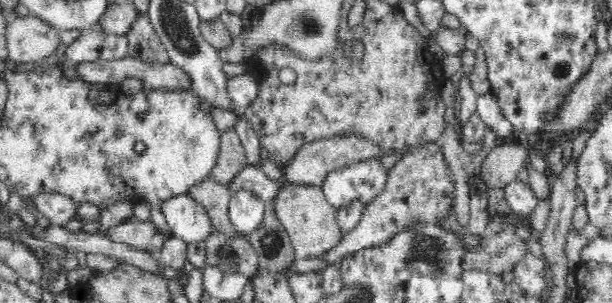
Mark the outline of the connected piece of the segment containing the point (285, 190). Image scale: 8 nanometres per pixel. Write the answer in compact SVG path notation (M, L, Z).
M283 182L273 192L273 198L268 203L273 209L277 221L281 223L285 234L291 241L294 256L298 259L313 258L321 250L329 250L339 242L342 234L335 225L335 208L327 200L322 187L308 183Z

